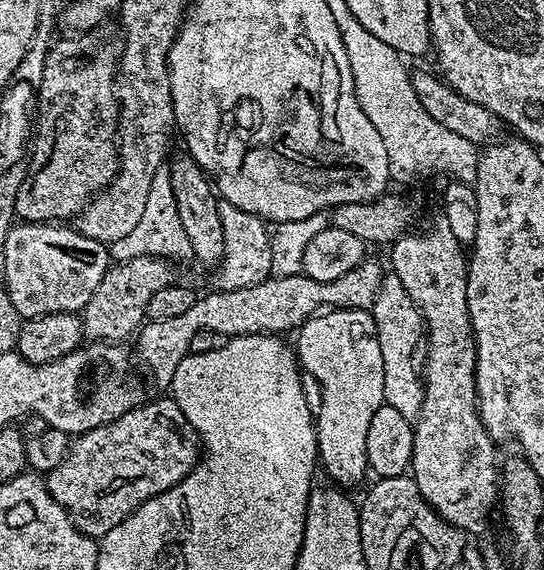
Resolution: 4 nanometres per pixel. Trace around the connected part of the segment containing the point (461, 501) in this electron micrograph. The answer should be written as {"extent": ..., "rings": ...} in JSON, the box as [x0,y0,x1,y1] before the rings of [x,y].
{"extent":[389,215,501,535],"rings":[[[442,215],[436,216],[436,221],[432,223],[431,226],[428,227],[424,233],[415,233],[416,231],[408,232],[406,235],[399,237],[393,242],[390,242],[389,250],[391,249],[391,269],[390,272],[397,279],[401,279],[401,283],[405,287],[405,291],[408,295],[413,299],[413,303],[419,309],[419,313],[423,317],[423,324],[425,326],[425,356],[423,358],[423,402],[421,403],[421,411],[416,415],[414,419],[415,426],[415,434],[413,435],[413,455],[411,456],[411,468],[409,470],[410,476],[415,478],[415,482],[417,483],[417,491],[421,491],[421,495],[431,504],[432,509],[435,510],[436,513],[439,514],[440,517],[444,517],[447,522],[451,525],[456,525],[457,528],[466,531],[468,534],[475,535],[474,533],[479,533],[483,528],[487,525],[487,516],[491,513],[491,508],[496,508],[497,498],[501,493],[501,473],[497,468],[497,461],[495,465],[495,449],[497,449],[496,444],[492,441],[491,437],[488,436],[485,431],[483,424],[481,423],[481,419],[479,418],[479,400],[477,399],[477,395],[475,394],[475,332],[473,331],[473,327],[471,326],[471,320],[469,319],[469,307],[467,306],[467,266],[469,264],[468,258],[465,256],[464,246],[460,245],[459,240],[457,239],[457,235],[453,235],[453,231],[449,231],[449,223]]]}

